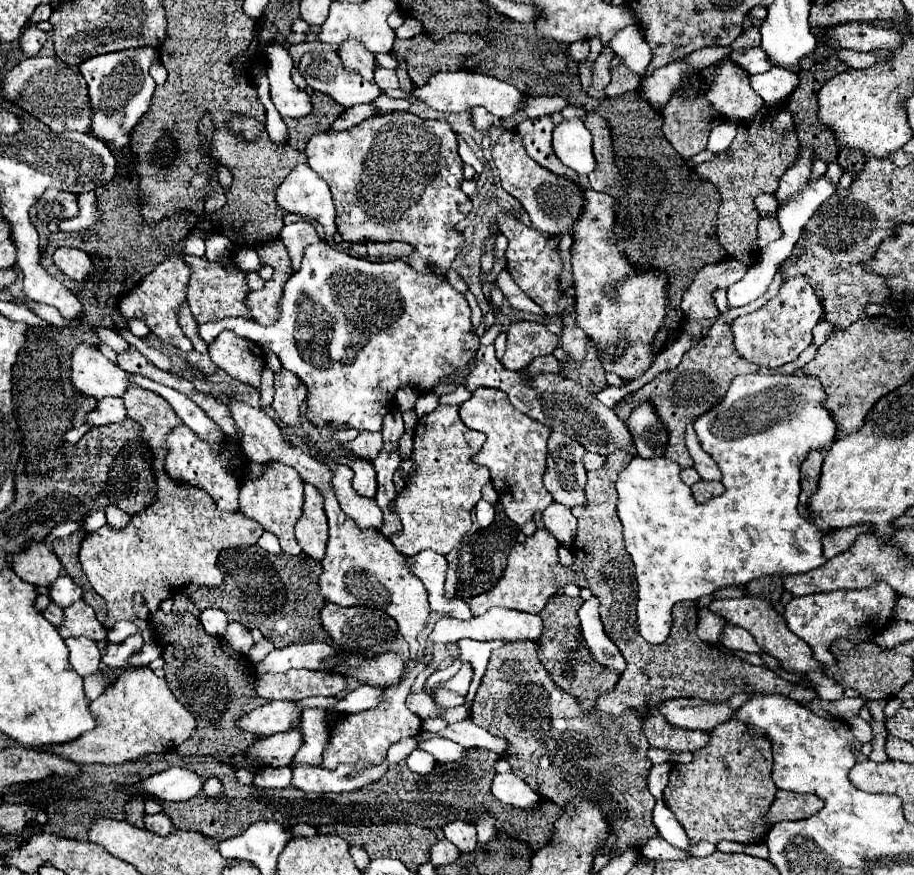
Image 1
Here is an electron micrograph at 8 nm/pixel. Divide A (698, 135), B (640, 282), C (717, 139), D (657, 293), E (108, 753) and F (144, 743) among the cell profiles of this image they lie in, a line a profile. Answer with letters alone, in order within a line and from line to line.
A
B D
C
E F

